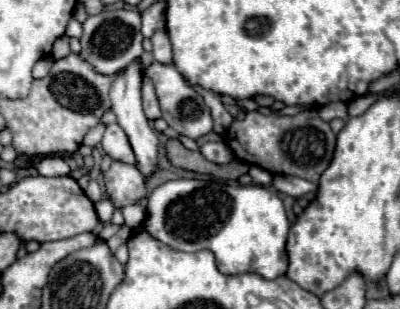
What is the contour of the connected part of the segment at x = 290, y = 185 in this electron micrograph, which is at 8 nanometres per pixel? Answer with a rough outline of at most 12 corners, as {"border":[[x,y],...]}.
{"border":[[274,175],[272,187],[290,197],[316,191],[316,185],[292,175]]}

